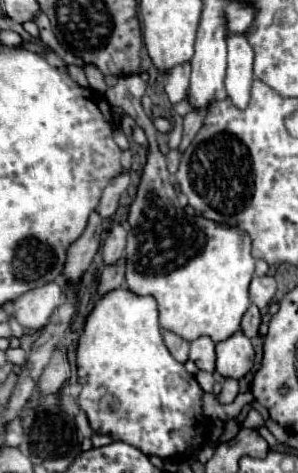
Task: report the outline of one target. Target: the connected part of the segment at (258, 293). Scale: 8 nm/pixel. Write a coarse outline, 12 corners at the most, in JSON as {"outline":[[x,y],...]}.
{"outline":[[269,275],[253,277],[251,303],[267,309],[277,285]]}

